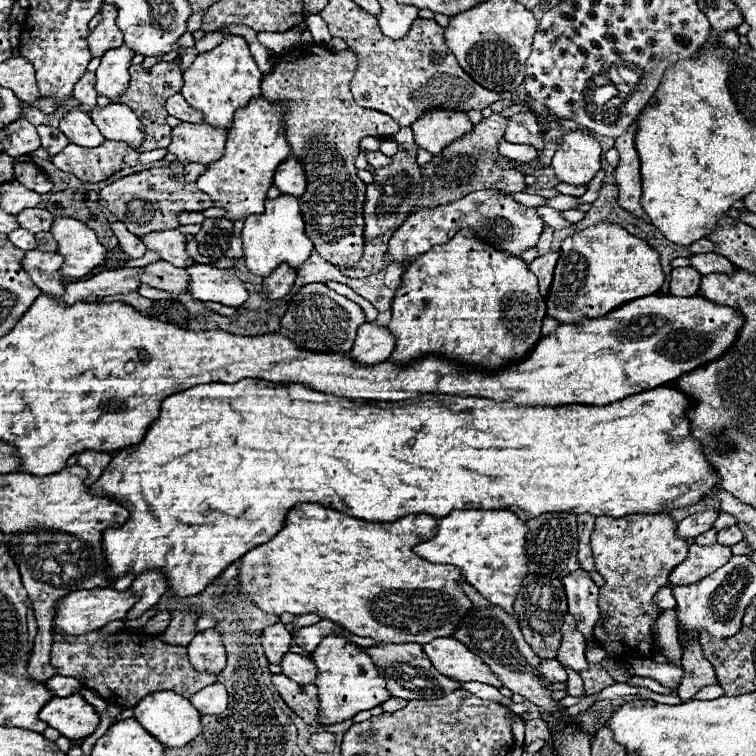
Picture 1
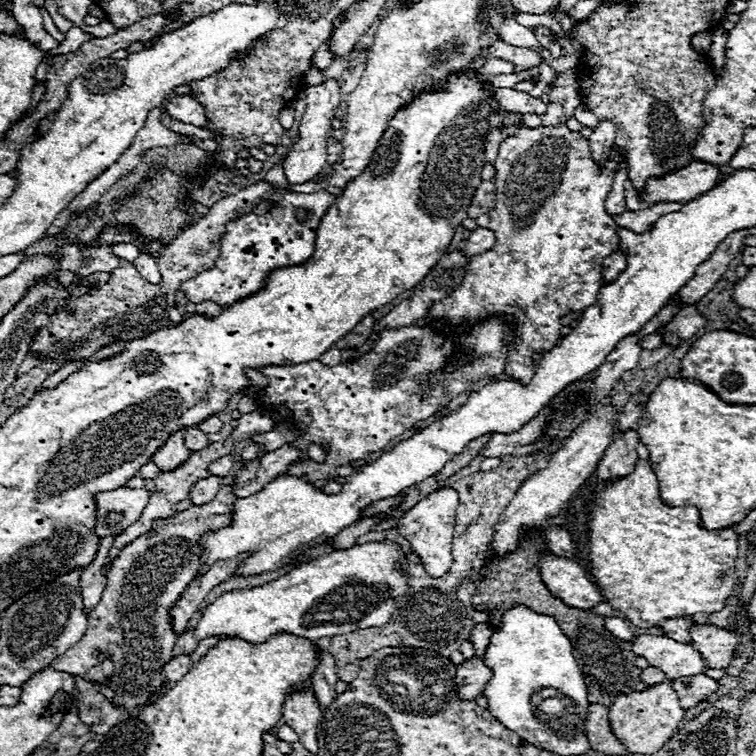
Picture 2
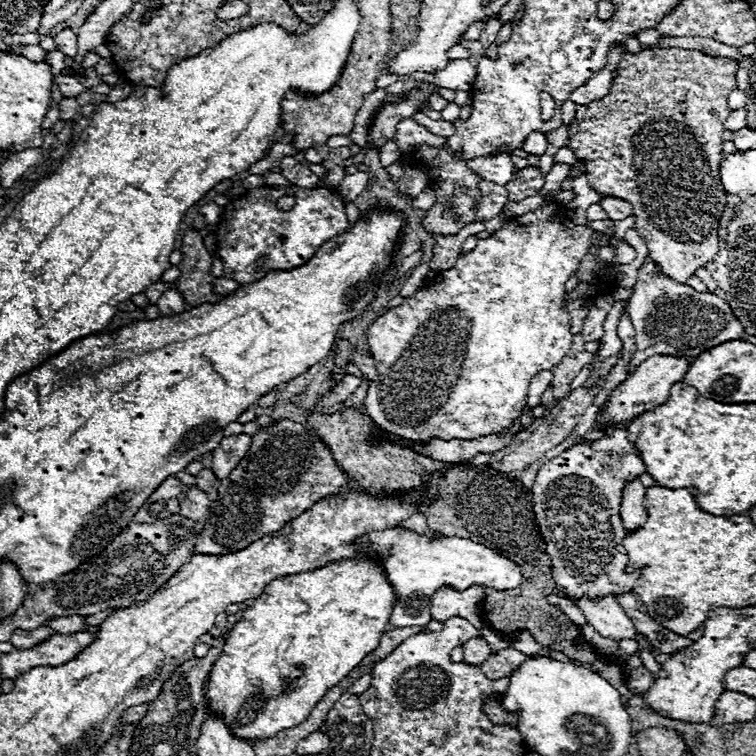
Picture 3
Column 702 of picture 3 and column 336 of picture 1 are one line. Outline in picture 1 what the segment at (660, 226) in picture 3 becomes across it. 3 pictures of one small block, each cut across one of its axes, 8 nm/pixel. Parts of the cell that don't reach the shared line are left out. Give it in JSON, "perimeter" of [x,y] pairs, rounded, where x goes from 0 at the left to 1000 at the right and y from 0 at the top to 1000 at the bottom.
{"perimeter":[[[421,58],[407,61],[407,66],[389,66],[384,71],[376,71],[373,79],[362,87],[360,101],[347,103],[347,127],[357,135],[378,135],[378,151],[376,151],[376,169],[378,169],[378,185],[386,196],[386,209],[394,209],[405,225],[407,246],[405,254],[397,259],[399,267],[399,283],[405,291],[405,312],[415,320],[415,328],[421,336],[434,344],[442,352],[458,354],[468,352],[479,341],[479,325],[481,325],[481,254],[484,243],[471,233],[468,209],[474,204],[474,188],[481,180],[516,180],[529,172],[529,164],[519,159],[513,151],[476,143],[463,122],[463,108],[468,103],[471,87],[474,87],[474,71],[466,66],[452,69],[434,69],[431,63],[423,63]]]}

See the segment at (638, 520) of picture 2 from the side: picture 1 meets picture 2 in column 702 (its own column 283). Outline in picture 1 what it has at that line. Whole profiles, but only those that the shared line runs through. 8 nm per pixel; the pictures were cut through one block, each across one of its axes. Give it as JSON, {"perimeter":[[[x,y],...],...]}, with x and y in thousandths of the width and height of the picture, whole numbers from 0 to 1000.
{"perimeter":[[[394,667],[389,675],[381,677],[378,696],[357,717],[333,725],[320,738],[320,749],[317,749],[317,759],[315,759],[315,767],[320,775],[320,788],[328,788],[339,802],[344,802],[354,812],[376,812],[376,810],[381,810],[381,812],[421,812],[426,820],[439,820],[471,841],[495,844],[500,849],[521,849],[521,852],[553,849],[553,852],[561,852],[561,849],[569,849],[574,844],[598,841],[606,833],[611,817],[619,812],[619,807],[627,804],[627,799],[624,799],[624,794],[619,794],[619,788],[608,778],[616,770],[611,762],[611,754],[606,754],[601,749],[577,749],[577,746],[558,741],[553,733],[548,733],[548,722],[553,717],[563,717],[563,714],[574,712],[577,701],[579,701],[579,688],[574,683],[563,683],[563,680],[537,683],[537,685],[529,685],[529,688],[516,690],[516,693],[505,693],[505,690],[500,693],[500,690],[484,690],[484,688],[466,685],[460,680],[452,680],[452,677],[444,677],[437,672],[426,672],[423,667]]]}

